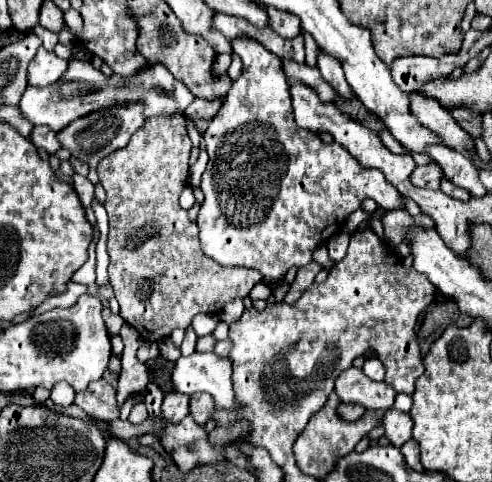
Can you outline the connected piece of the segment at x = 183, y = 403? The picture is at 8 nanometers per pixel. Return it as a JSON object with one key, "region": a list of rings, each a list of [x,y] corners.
{"region":[[[166,392],[162,402],[162,416],[166,420],[178,422],[188,414],[188,396],[180,392]]]}

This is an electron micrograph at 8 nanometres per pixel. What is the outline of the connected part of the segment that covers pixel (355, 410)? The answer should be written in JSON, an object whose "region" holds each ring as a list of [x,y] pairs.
{"region":[[[338,404],[338,408],[336,408],[336,412],[340,414],[340,418],[344,420],[348,420],[348,422],[354,422],[354,420],[358,420],[360,416],[362,416],[362,412],[366,412],[360,404]]]}

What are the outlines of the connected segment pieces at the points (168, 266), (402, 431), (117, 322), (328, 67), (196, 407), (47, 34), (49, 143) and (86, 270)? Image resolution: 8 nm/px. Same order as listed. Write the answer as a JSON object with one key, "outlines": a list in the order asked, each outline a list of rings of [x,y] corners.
{"outlines":[[[[184,112],[158,114],[130,138],[126,148],[104,156],[98,164],[100,184],[106,190],[106,210],[110,218],[108,254],[110,254],[110,284],[120,302],[120,316],[150,342],[160,342],[174,328],[188,328],[200,312],[218,314],[234,298],[246,298],[254,284],[264,280],[262,272],[240,266],[222,266],[208,258],[198,240],[198,224],[180,208],[178,196],[188,186],[188,160],[192,140],[186,130]]],[[[386,410],[386,420],[384,420],[384,428],[386,428],[386,438],[400,448],[406,440],[412,438],[412,426],[414,420],[408,412],[400,412],[400,410]]],[[[108,306],[104,308],[104,312],[102,312],[102,316],[104,316],[104,320],[106,320],[106,326],[108,326],[108,332],[112,334],[112,336],[116,336],[116,334],[120,334],[120,328],[124,326],[124,320],[118,316],[118,314],[114,314]]],[[[320,50],[320,52],[318,52],[318,62],[316,62],[316,66],[318,66],[320,74],[324,76],[324,80],[326,80],[326,82],[330,82],[330,84],[340,92],[340,96],[342,96],[342,98],[346,98],[346,100],[356,98],[356,96],[354,96],[354,92],[350,90],[350,86],[346,84],[344,68],[342,68],[340,60],[336,60],[336,58],[334,58],[334,56],[330,56],[328,52]]],[[[196,392],[190,396],[190,414],[198,424],[206,424],[212,412],[214,412],[214,400],[208,394]]],[[[36,26],[32,32],[42,40],[42,46],[44,46],[46,50],[50,50],[50,52],[52,52],[54,46],[58,44],[58,34],[54,34],[54,32],[50,32],[50,30],[42,28],[42,26]]],[[[36,126],[32,130],[32,138],[30,138],[36,148],[44,148],[46,152],[54,154],[56,150],[60,150],[60,142],[56,138],[56,132],[52,128],[46,128],[46,126]]],[[[96,242],[90,243],[90,250],[88,250],[88,260],[82,264],[82,268],[72,276],[72,282],[78,282],[78,284],[86,284],[86,286],[92,286],[96,282]]]]}

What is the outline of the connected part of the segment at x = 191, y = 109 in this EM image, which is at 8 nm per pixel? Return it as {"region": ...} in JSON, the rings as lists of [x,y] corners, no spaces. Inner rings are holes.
{"region":[[[194,98],[190,102],[190,106],[186,108],[186,116],[190,120],[212,120],[214,118],[214,112],[218,112],[218,108],[222,106],[222,100],[216,100],[216,102],[208,102],[204,98]]]}

